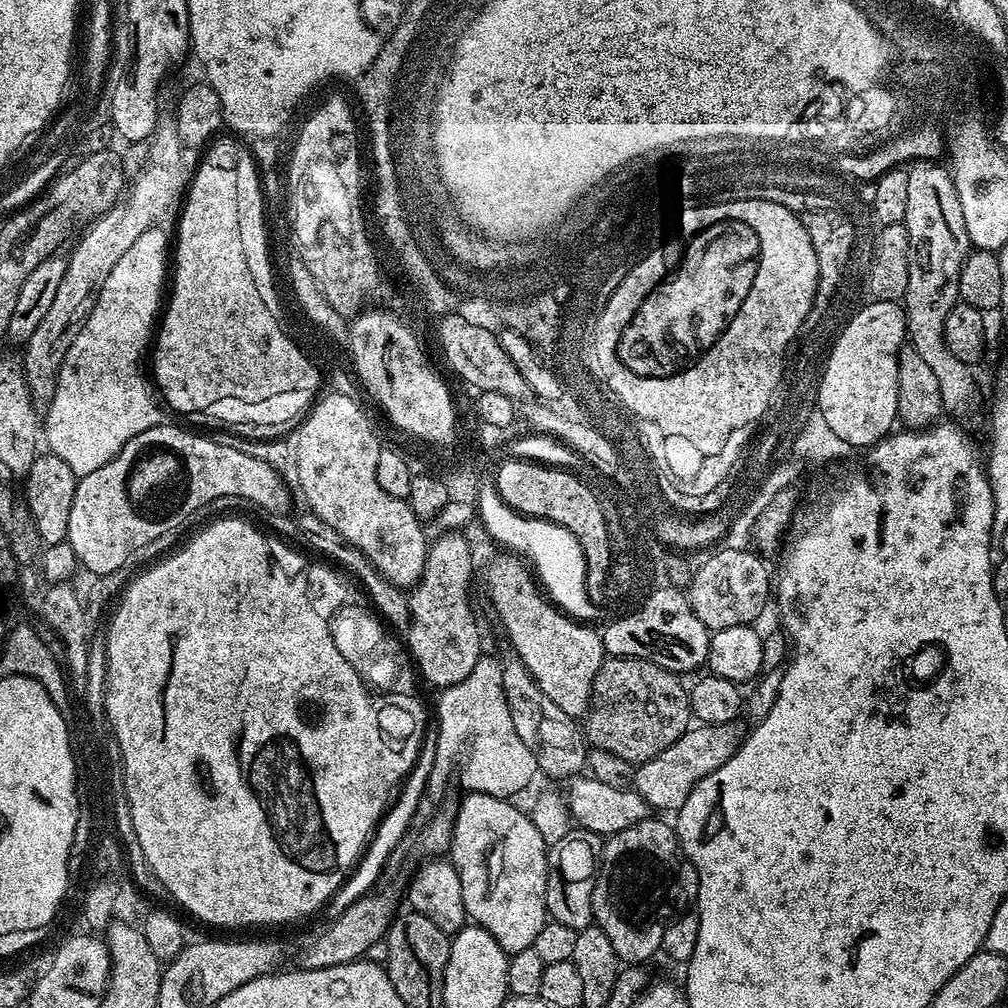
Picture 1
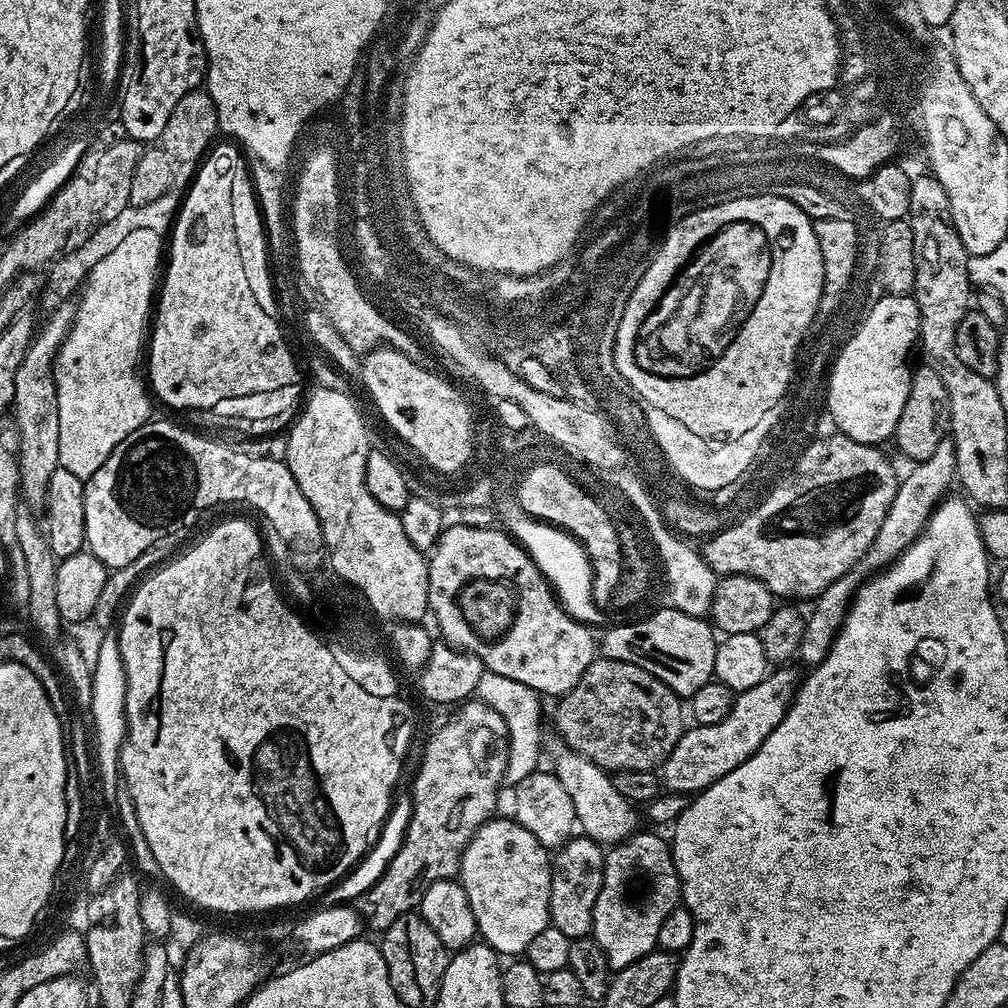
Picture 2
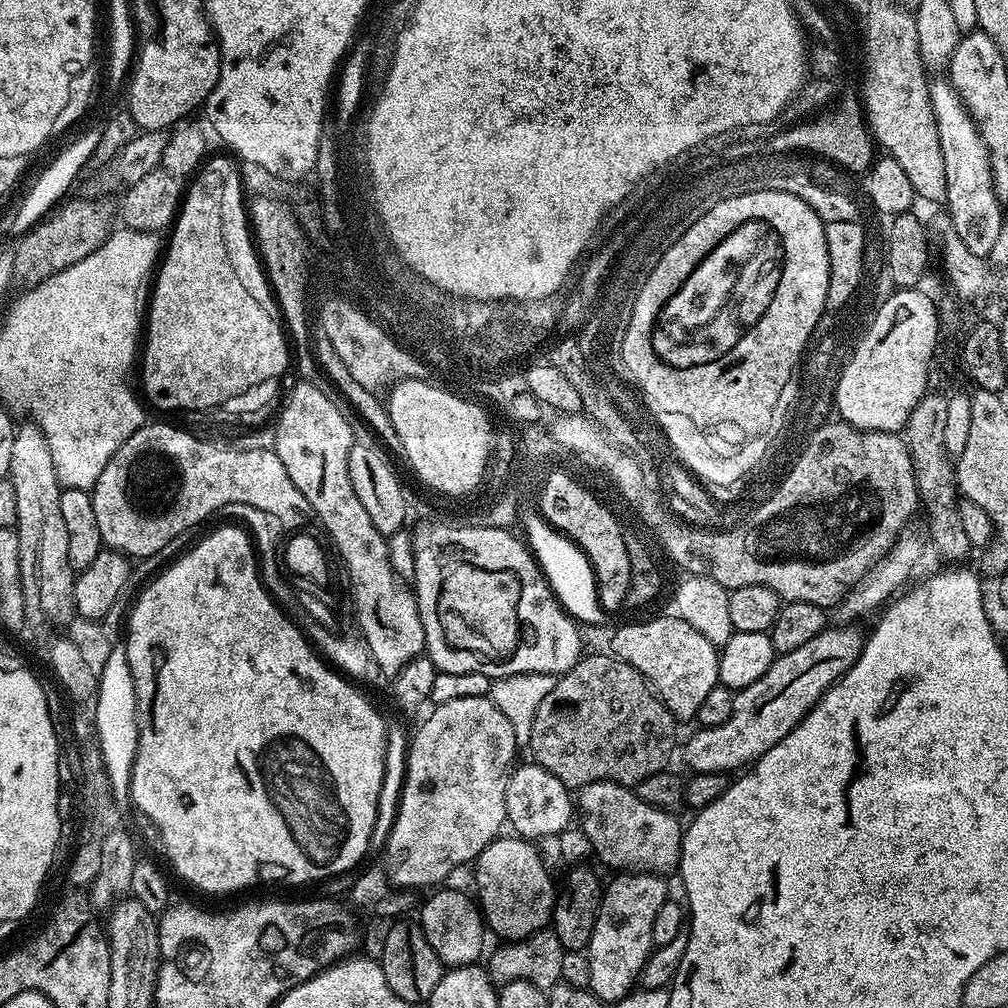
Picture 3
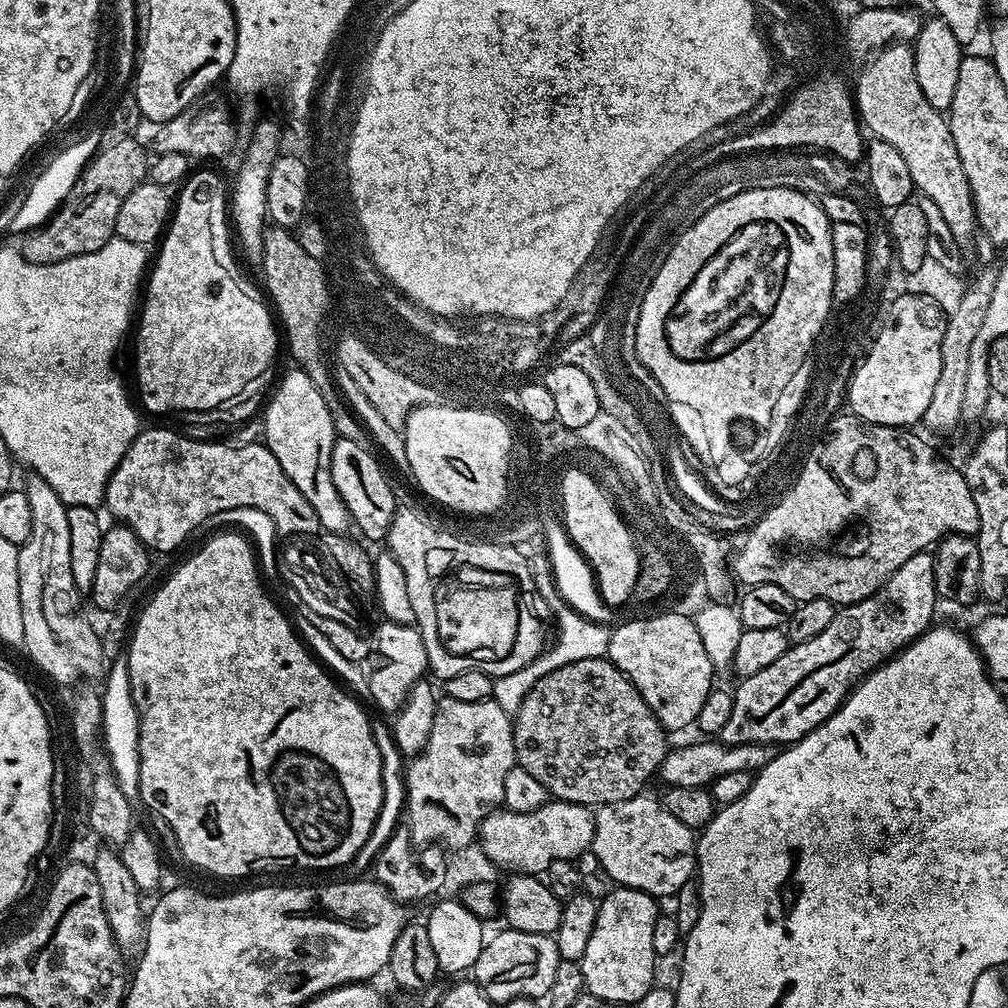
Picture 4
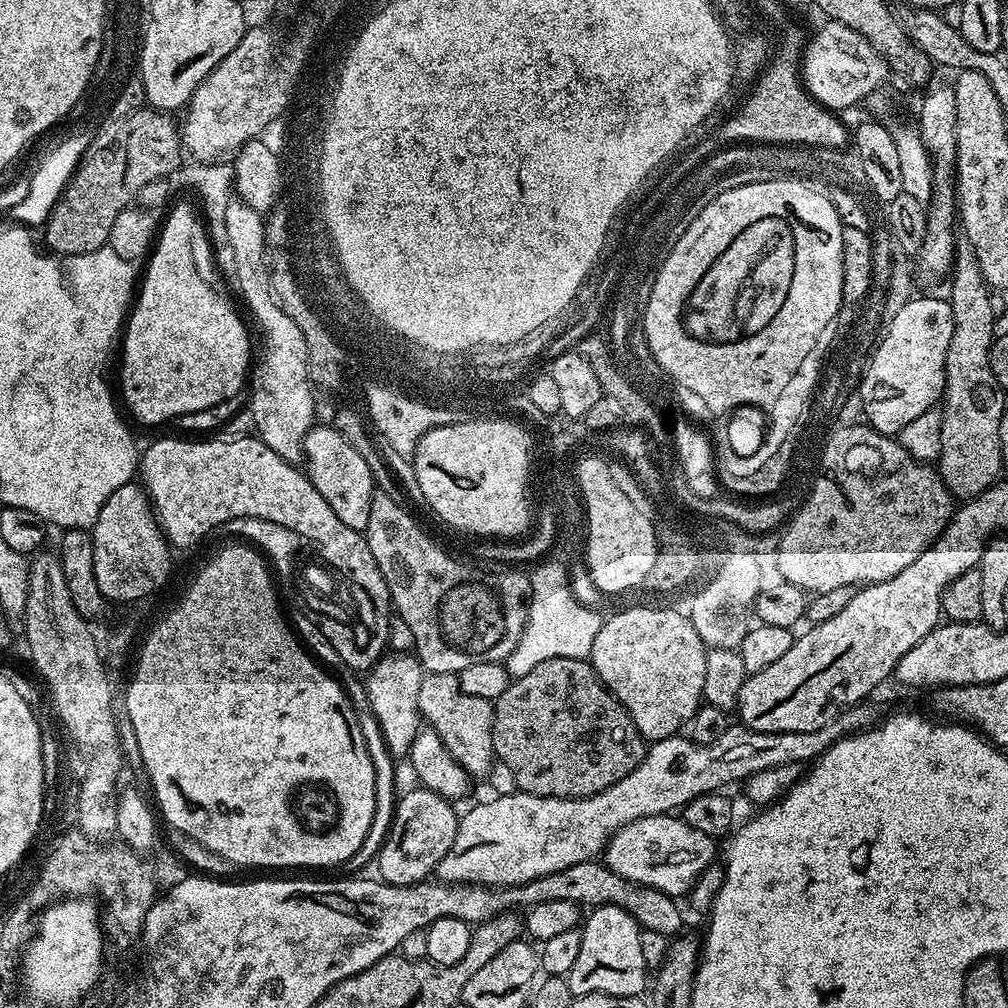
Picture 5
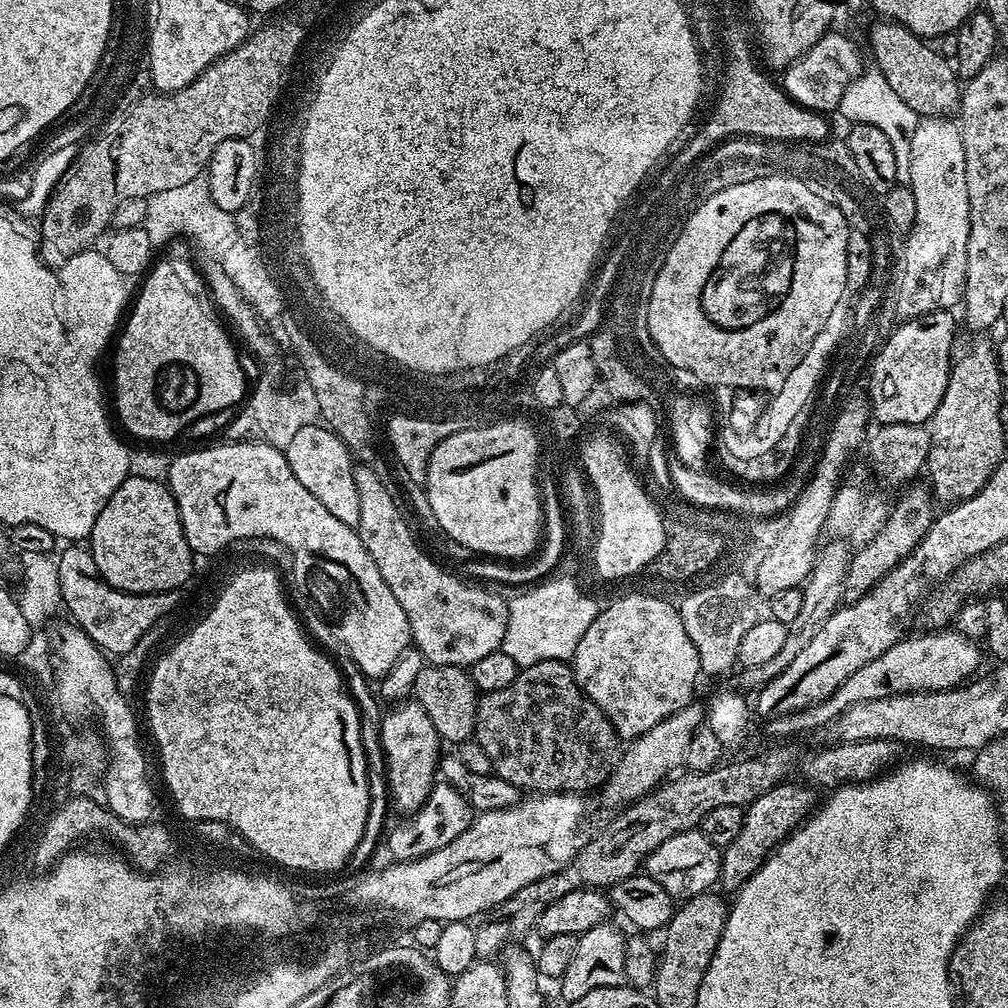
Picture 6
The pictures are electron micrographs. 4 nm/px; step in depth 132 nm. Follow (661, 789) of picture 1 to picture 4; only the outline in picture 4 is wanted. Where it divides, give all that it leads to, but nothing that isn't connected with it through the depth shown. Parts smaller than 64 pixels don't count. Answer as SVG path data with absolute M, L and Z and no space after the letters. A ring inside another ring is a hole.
M925 550L914 554L881 586L874 595L862 602L841 607L825 630L802 643L792 644L800 652L800 668L812 672L812 696L784 696L794 686L794 654L782 654L778 662L758 670L758 674L743 677L734 688L730 722L718 733L722 744L771 744L787 746L796 743L829 719L827 714L812 714L820 696L816 696L816 680L820 672L828 672L828 704L838 707L844 703L852 688L874 669L891 659L906 645L912 643L933 623L934 608L938 603L935 586L933 553ZM932 620L932 621L931 621ZM812 648L812 660L808 660Z

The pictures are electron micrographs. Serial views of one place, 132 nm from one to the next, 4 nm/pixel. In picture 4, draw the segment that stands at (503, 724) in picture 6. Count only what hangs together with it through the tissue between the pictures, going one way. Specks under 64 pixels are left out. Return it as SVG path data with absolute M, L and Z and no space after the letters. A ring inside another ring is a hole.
M603 656L575 660L550 674L546 674L546 678L538 681L530 690L530 694L526 694L522 706L514 713L512 721L512 737L514 738L517 765L520 765L522 770L526 770L526 773L530 774L531 777L536 778L545 788L549 797L563 800L565 804L582 804L585 806L613 804L641 795L647 789L644 787L647 786L648 779L659 773L660 764L669 754L670 743L668 744L668 740L664 736L667 736L666 730L660 725L657 716L646 706L642 694L638 694L638 690L630 682L630 678L626 674L622 674L622 670L618 670L618 666L614 666L611 660Z

